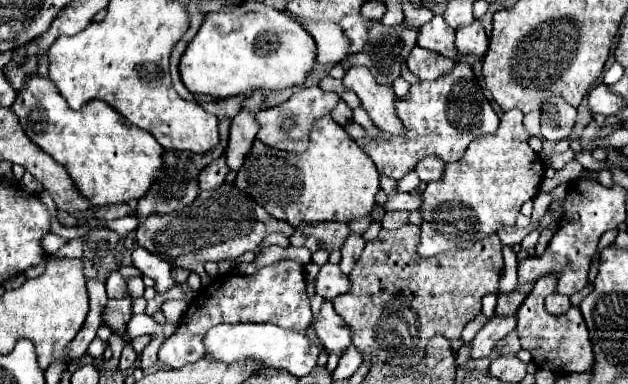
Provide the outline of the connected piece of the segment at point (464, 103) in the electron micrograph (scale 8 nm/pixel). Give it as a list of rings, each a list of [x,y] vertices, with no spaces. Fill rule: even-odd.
[[[458,62],[436,82],[420,82],[410,86],[408,96],[396,100],[396,112],[406,126],[404,136],[390,136],[382,132],[382,138],[370,138],[358,124],[346,126],[346,132],[372,158],[378,172],[394,180],[400,180],[404,174],[412,172],[416,162],[426,156],[438,156],[446,164],[456,162],[462,158],[464,150],[474,138],[498,130],[498,116],[482,94],[472,68],[464,62]]]

